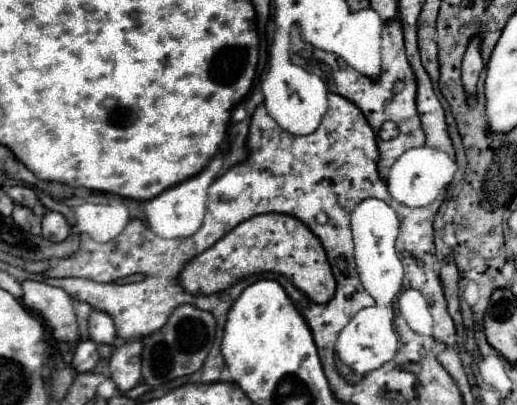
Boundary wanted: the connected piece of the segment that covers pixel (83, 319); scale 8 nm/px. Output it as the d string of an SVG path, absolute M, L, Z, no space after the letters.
M72 298L72 306L74 306L74 310L76 310L80 336L82 336L82 340L86 340L86 338L88 338L88 314L90 314L92 306L88 306L86 302L80 302L78 298Z

